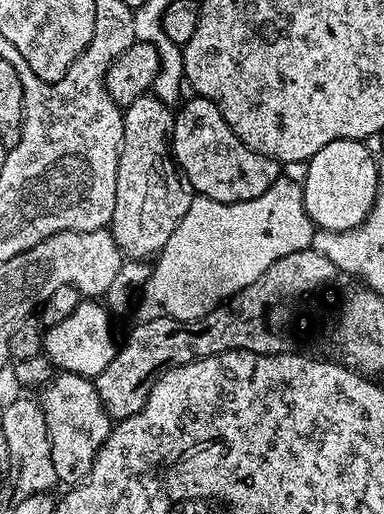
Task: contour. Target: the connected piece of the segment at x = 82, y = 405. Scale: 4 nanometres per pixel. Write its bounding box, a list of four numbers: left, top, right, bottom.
[38,372,114,486]

